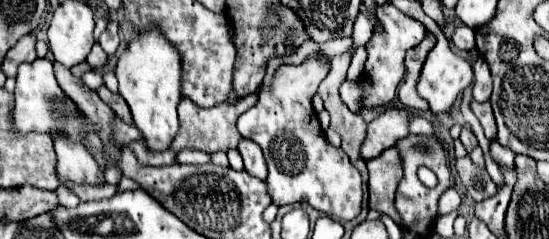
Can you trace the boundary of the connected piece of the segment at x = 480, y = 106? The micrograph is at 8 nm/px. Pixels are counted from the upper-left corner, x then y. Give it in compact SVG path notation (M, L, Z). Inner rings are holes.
M475 99L471 101L471 111L477 115L483 131L485 131L485 137L487 139L495 139L495 133L497 133L497 127L495 127L495 119L493 119L493 111L491 111L491 103L485 101L485 103L477 103Z

